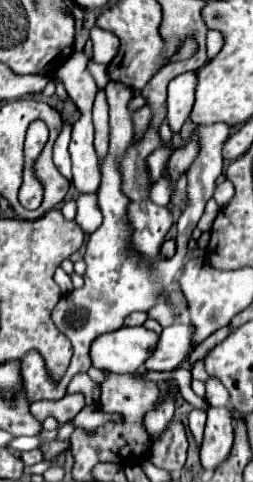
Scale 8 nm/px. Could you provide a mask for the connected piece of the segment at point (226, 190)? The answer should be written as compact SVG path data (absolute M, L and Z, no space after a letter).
M224 181L216 187L214 201L218 203L218 207L226 207L226 203L232 199L232 195L234 195L234 185L230 181Z

